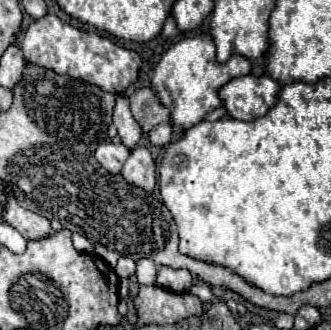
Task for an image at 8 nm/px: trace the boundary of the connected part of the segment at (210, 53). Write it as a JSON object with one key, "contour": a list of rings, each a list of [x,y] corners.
{"contour":[[[200,34],[194,38],[184,38],[176,44],[172,44],[164,54],[162,60],[158,62],[154,76],[152,76],[152,86],[156,88],[156,92],[160,94],[162,102],[166,104],[166,88],[170,92],[172,98],[172,122],[180,128],[190,128],[198,122],[204,120],[204,116],[222,106],[222,100],[218,98],[218,90],[238,78],[238,76],[246,76],[250,74],[250,62],[244,56],[232,54],[224,64],[216,62],[216,46],[210,34]]]}

